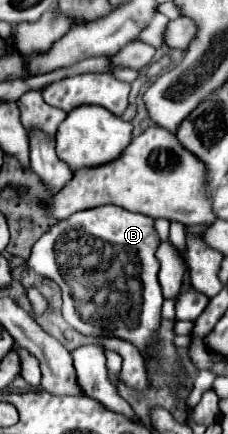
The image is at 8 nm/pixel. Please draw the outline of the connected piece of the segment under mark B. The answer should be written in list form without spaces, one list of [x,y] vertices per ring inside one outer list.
[[[101,205],[73,213],[55,223],[33,247],[25,267],[37,275],[55,281],[63,291],[63,319],[85,337],[119,337],[133,343],[141,353],[157,345],[161,329],[163,295],[157,279],[159,261],[155,251],[161,239],[155,231],[155,219],[143,213],[133,213],[117,205]]]

